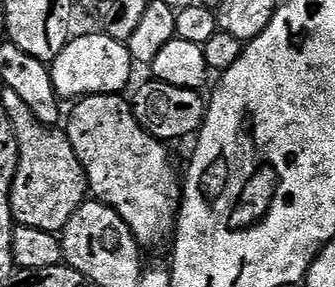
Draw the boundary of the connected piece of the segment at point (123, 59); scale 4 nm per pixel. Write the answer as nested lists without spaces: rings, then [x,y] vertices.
[[[104,31],[86,33],[83,37],[71,36],[66,42],[64,51],[56,55],[56,59],[49,62],[52,83],[56,87],[59,98],[94,97],[97,93],[118,95],[122,88],[130,81],[130,76],[136,70],[136,63],[128,51],[125,41],[112,39]]]

